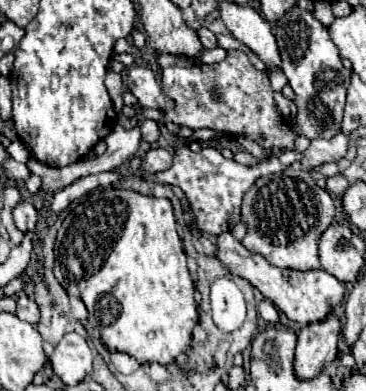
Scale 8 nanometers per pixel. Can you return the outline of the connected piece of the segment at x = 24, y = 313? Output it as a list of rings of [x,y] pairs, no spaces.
[[[26,293],[18,295],[18,311],[16,315],[22,321],[28,321],[32,325],[36,325],[40,321],[40,309],[36,305],[36,301],[32,301],[30,297],[26,297]]]

